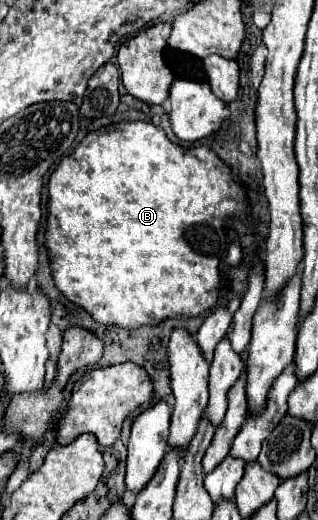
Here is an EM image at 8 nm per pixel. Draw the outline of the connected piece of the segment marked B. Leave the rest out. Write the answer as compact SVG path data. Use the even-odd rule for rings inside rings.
M119 122L105 126L101 130L89 132L77 148L59 162L55 172L49 176L49 202L47 202L47 228L45 228L45 246L49 250L51 260L51 274L57 290L73 304L81 306L85 312L93 316L99 324L111 324L119 328L139 328L139 326L155 326L165 318L181 316L199 316L205 310L217 306L217 264L219 256L215 254L201 254L211 252L211 230L224 231L229 217L239 216L245 218L247 202L243 186L233 180L229 168L211 152L207 146L183 146L171 142L161 128L149 122Z

